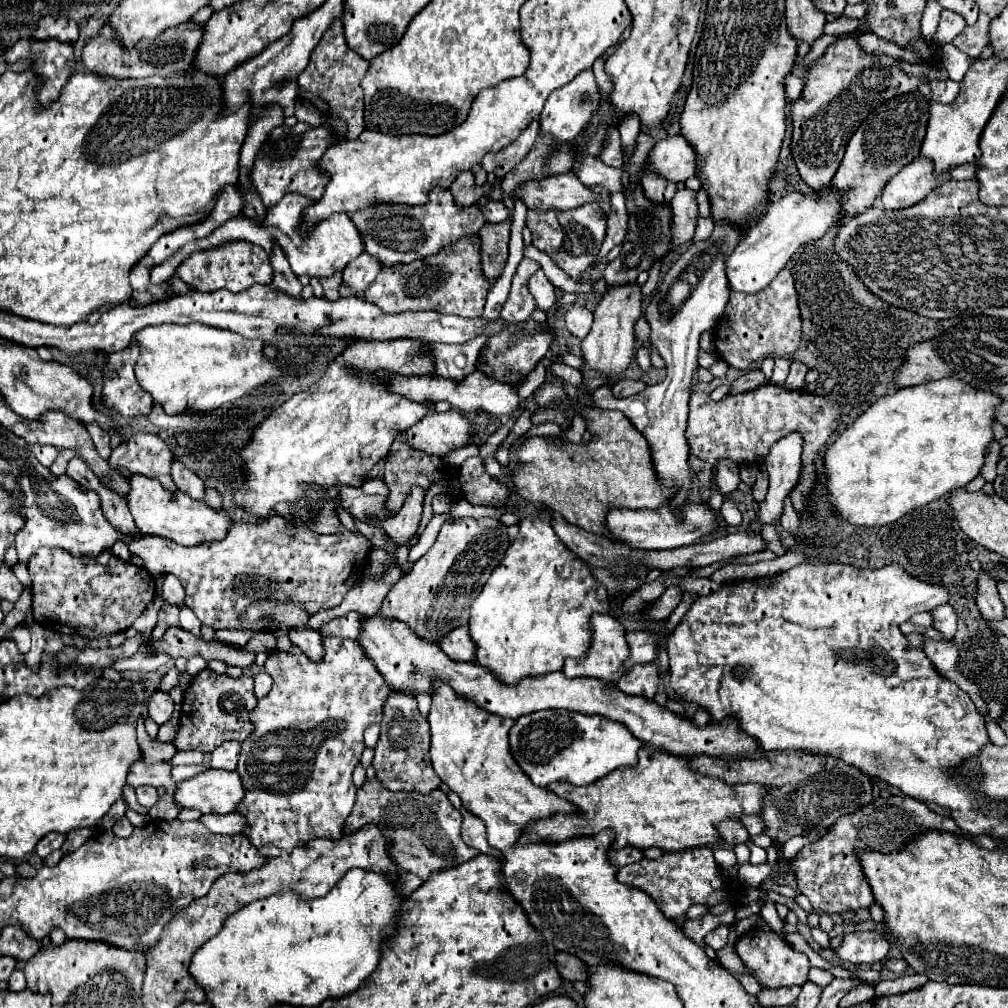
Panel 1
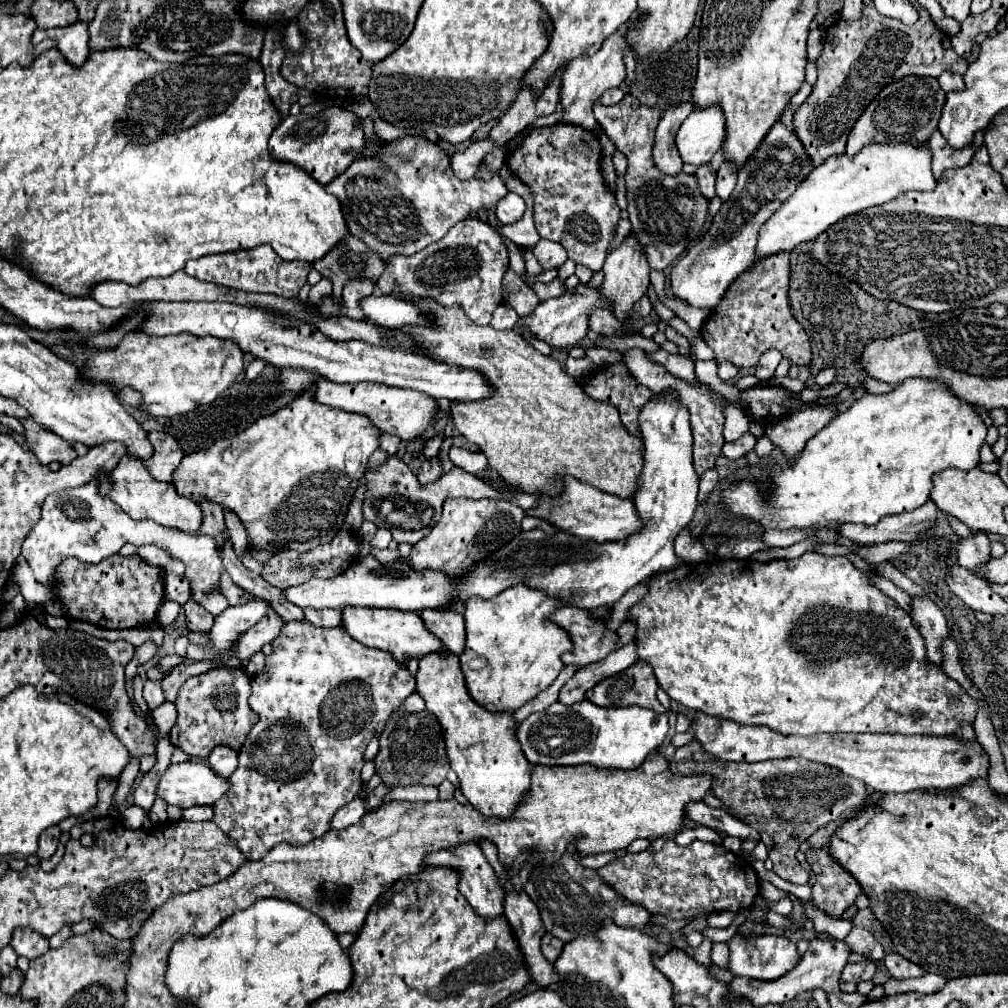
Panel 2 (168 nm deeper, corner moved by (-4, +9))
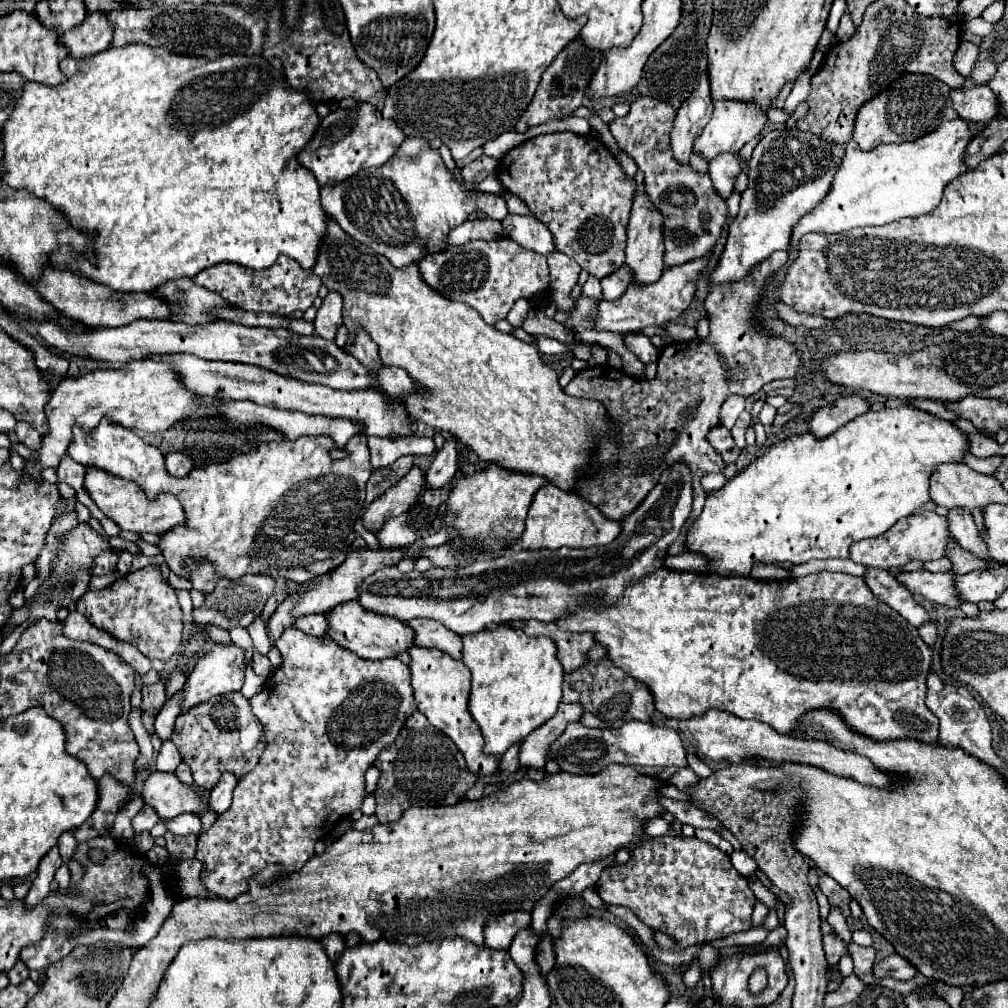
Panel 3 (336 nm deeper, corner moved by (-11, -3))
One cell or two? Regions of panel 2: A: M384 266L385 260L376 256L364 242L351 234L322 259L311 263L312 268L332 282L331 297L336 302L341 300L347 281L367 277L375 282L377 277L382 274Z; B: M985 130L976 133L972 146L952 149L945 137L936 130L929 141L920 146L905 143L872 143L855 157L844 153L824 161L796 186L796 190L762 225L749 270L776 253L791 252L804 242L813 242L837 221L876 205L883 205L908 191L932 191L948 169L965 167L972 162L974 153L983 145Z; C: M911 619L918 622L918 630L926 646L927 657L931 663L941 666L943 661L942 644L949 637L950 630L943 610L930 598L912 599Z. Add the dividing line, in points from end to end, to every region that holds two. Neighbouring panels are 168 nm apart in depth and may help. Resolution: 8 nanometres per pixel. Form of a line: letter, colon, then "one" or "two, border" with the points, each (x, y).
A: one
B: two, border (925, 144), (924, 146), (931, 158), (930, 170), (936, 182)
C: one

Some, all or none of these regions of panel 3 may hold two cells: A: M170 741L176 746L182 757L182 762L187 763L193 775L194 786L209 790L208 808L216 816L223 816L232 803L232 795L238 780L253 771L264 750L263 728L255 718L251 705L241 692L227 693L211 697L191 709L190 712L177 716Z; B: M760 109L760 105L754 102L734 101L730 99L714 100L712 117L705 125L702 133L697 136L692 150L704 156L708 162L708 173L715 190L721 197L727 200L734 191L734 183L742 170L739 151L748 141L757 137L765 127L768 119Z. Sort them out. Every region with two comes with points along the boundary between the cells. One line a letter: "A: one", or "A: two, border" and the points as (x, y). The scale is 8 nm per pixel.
A: two, border (237, 780), (229, 772), (225, 772), (211, 791)
B: two, border (738, 152), (721, 152), (708, 162)

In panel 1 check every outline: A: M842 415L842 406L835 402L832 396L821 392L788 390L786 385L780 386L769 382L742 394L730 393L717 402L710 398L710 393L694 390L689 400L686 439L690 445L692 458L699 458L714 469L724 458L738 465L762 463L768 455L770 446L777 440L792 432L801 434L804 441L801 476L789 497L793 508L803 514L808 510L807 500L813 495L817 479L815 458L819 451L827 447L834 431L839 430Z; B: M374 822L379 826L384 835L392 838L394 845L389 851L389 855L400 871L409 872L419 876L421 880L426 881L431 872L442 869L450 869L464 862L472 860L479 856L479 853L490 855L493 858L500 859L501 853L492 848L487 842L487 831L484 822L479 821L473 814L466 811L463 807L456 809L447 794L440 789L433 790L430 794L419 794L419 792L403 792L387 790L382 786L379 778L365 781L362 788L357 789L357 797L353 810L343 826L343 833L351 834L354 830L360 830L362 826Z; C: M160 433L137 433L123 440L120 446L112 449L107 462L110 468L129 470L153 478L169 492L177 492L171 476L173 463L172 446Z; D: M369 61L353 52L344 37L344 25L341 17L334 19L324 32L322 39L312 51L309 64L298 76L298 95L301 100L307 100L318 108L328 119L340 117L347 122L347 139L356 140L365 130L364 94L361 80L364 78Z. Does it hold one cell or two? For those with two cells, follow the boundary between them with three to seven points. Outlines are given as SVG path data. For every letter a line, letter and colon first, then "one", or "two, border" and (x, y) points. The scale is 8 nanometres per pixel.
A: one
B: two, border (461, 809), (460, 837), (478, 853)
C: one
D: one

